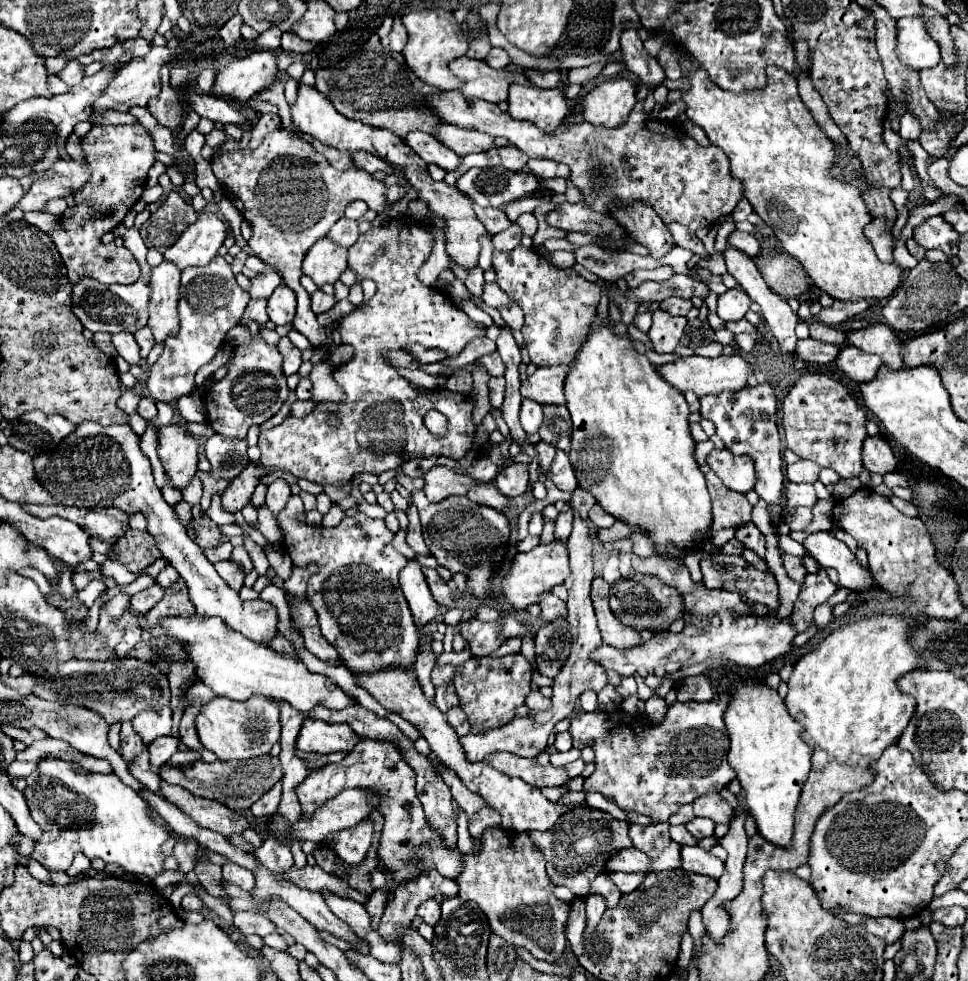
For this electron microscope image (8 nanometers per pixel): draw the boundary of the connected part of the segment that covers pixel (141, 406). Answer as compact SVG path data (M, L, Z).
M142 397L142 399L140 399L140 403L138 403L136 413L138 413L142 419L150 421L150 419L158 413L158 411L156 411L156 401L152 401L150 397Z

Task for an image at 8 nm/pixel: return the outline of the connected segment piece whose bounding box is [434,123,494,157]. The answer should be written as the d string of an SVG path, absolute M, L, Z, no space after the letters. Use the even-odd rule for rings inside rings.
M438 125L434 137L446 145L448 149L452 149L458 157L466 157L470 153L480 153L486 149L492 149L492 137L480 131L464 131L464 129L456 129L452 125Z

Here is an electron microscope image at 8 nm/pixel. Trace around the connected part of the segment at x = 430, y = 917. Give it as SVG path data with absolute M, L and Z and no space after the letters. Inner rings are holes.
M428 899L418 907L418 915L424 919L424 923L436 925L440 919L440 905L434 899Z

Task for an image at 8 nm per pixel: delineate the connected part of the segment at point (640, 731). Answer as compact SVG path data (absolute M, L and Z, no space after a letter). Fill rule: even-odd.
M676 701L668 707L668 713L662 723L652 723L644 717L632 717L622 709L608 713L598 707L592 713L576 713L570 725L574 747L592 747L596 753L596 771L584 781L584 791L598 791L606 799L614 801L620 809L650 815L654 821L668 821L668 817L676 813L680 805L694 803L702 795L720 793L736 777L734 769L728 763L724 763L730 745L726 725L722 721L722 713L726 711L726 707L726 701Z

